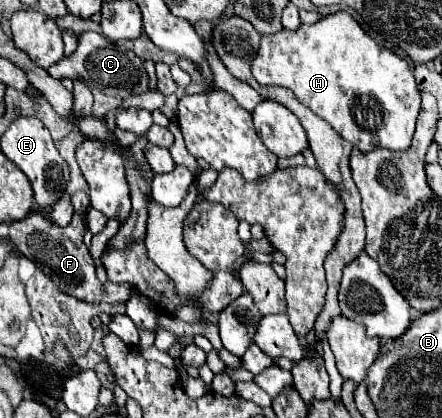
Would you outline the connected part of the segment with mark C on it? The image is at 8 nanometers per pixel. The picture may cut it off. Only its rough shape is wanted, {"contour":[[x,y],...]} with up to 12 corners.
{"contour":[[96,31],[48,67],[106,95],[148,91],[142,59]]}

